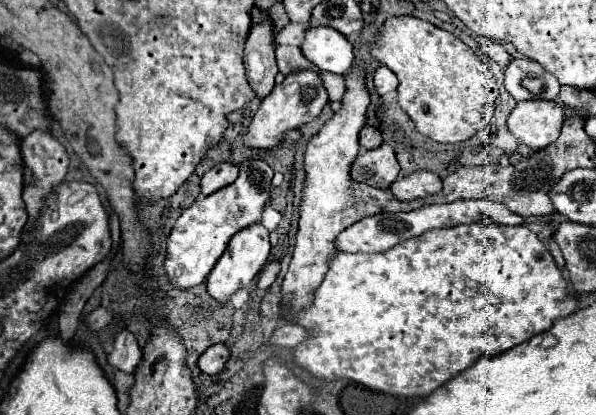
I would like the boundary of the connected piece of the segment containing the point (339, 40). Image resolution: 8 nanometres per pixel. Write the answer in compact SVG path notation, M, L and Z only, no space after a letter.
M326 26L308 28L306 40L300 48L310 62L334 74L346 74L354 64L352 44L342 34Z

